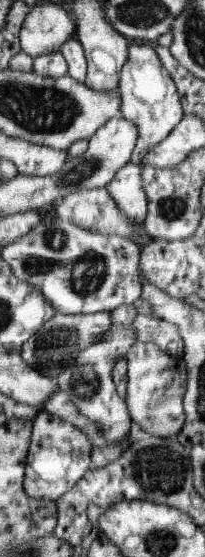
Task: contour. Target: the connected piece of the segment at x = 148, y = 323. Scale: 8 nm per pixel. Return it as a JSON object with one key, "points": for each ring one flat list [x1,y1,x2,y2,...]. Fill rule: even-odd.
{"points":[[137,314,132,321,132,327,136,331,136,341,156,343,169,355,182,354,185,340,174,324,159,318]]}

